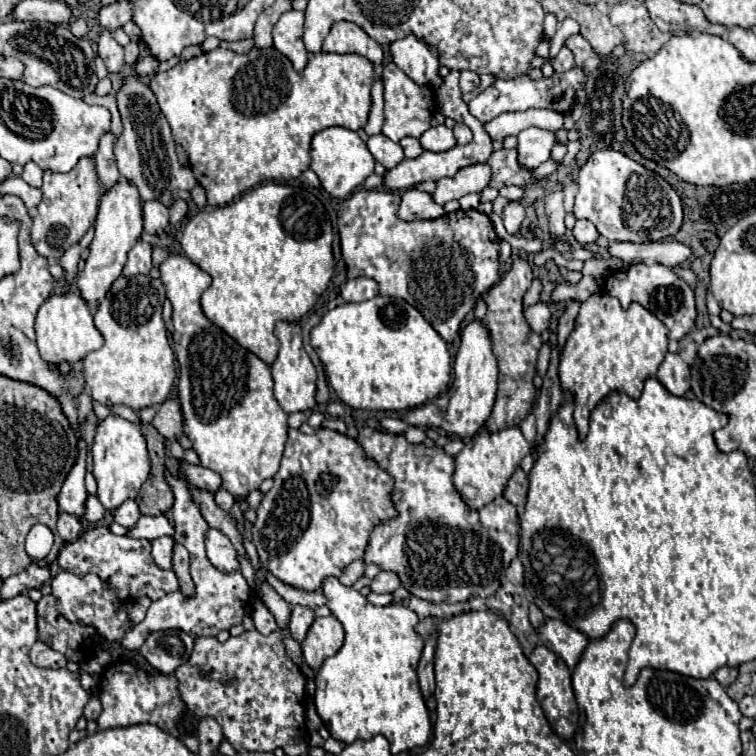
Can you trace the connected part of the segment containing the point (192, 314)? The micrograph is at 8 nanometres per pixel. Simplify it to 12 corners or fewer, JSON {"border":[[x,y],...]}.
{"border":[[159,271],[185,435],[235,501],[277,473],[271,367],[205,317],[211,277]]}

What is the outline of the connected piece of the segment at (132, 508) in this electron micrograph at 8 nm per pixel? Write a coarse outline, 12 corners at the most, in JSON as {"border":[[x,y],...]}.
{"border":[[135,501],[115,509],[115,521],[127,529],[135,527],[141,513]]}

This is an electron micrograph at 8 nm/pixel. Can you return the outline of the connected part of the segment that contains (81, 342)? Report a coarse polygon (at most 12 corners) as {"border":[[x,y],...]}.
{"border":[[75,291],[51,295],[35,317],[49,365],[83,361],[103,345]]}

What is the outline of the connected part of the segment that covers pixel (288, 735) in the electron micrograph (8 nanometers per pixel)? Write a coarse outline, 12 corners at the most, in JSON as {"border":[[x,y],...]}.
{"border":[[279,631],[197,637],[185,705],[237,751],[303,755],[305,677]]}

